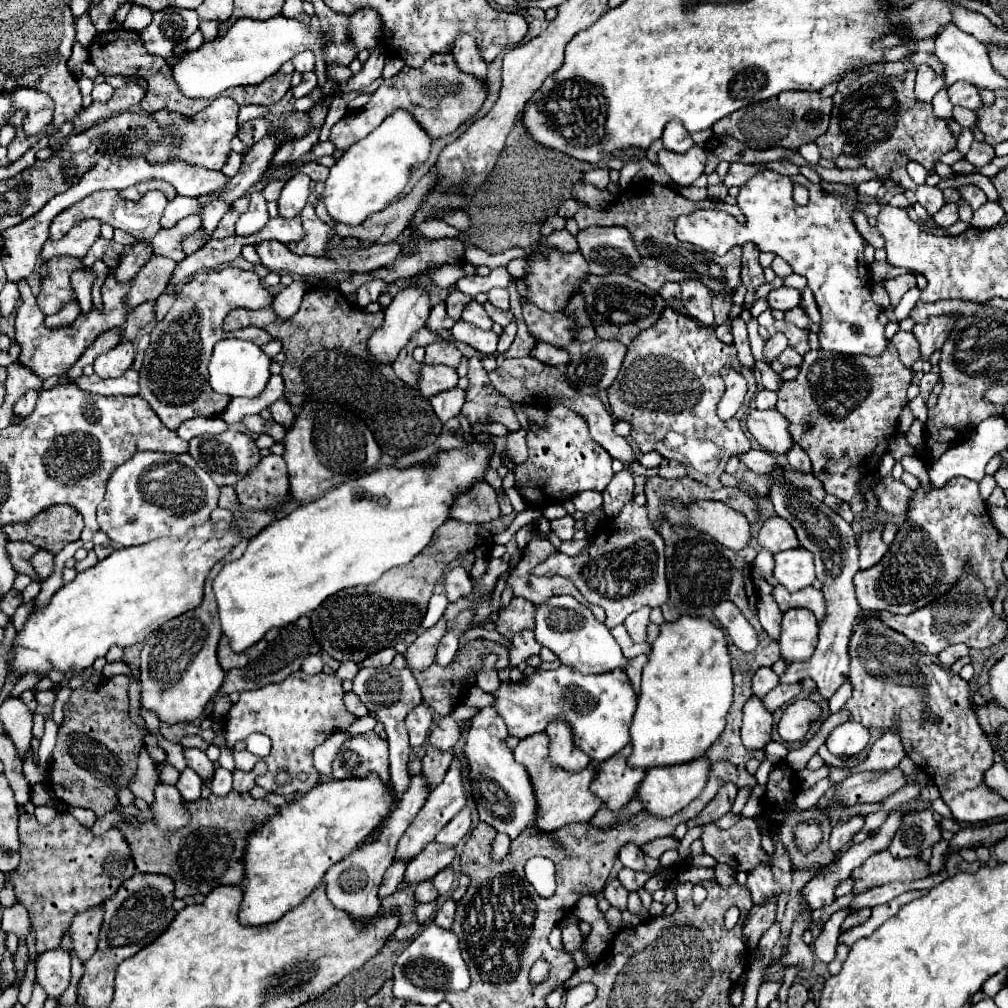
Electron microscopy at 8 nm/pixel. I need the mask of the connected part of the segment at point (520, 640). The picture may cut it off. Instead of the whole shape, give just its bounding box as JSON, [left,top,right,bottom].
[510,630,540,666]

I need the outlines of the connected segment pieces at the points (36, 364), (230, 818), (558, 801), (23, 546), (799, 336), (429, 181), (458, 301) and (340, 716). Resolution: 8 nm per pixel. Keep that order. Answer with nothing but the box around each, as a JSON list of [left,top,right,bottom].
[[16,276,130,380],[90,790,278,898],[514,732,602,832],[8,542,40,580],[774,320,810,356],[334,168,434,244],[446,290,472,320],[226,670,358,796]]

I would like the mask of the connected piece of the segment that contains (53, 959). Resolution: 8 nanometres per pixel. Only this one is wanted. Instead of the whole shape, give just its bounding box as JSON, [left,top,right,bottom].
[36,948,70,998]

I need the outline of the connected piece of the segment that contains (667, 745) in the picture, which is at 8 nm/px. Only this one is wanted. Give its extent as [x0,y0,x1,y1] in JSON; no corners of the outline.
[628,616,732,768]

